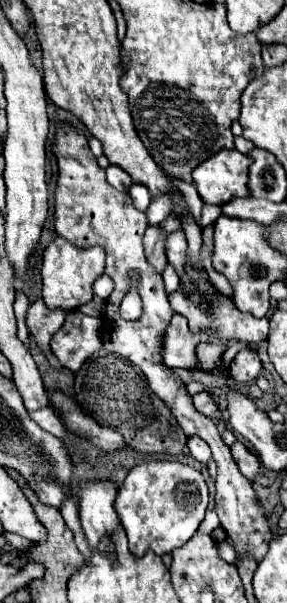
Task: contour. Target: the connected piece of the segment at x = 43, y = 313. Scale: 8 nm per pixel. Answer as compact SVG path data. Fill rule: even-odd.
M37 299L29 311L27 311L27 327L29 333L37 339L39 347L47 353L47 359L53 367L61 367L59 361L55 359L55 355L49 349L49 339L53 333L57 333L61 329L61 325L65 323L67 311L63 309L49 309L41 299Z

